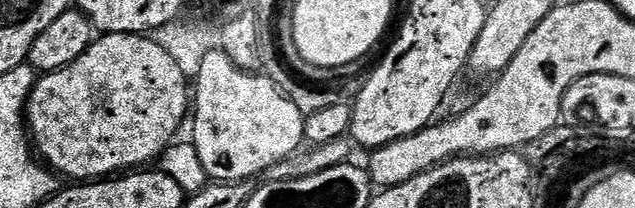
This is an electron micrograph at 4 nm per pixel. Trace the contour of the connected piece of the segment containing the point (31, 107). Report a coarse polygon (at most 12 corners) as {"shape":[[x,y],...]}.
{"shape":[[99,36],[37,78],[25,120],[55,174],[157,162],[192,109],[149,36]]}

